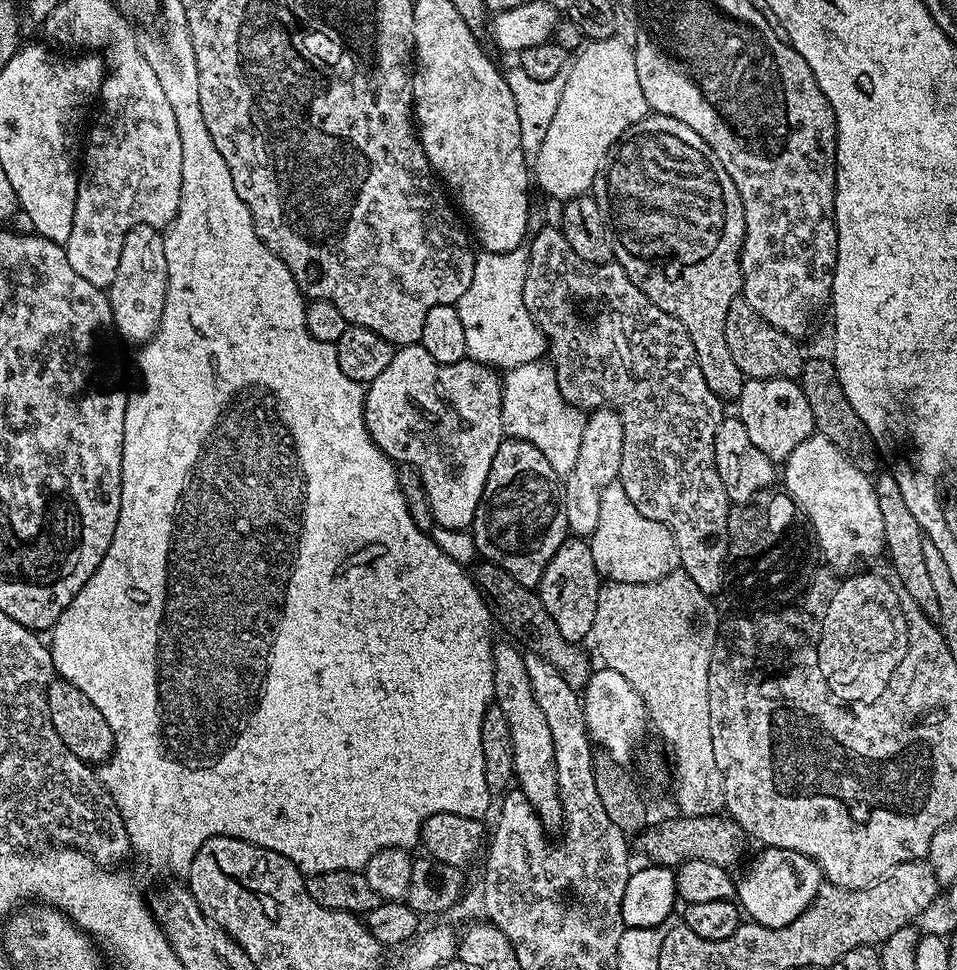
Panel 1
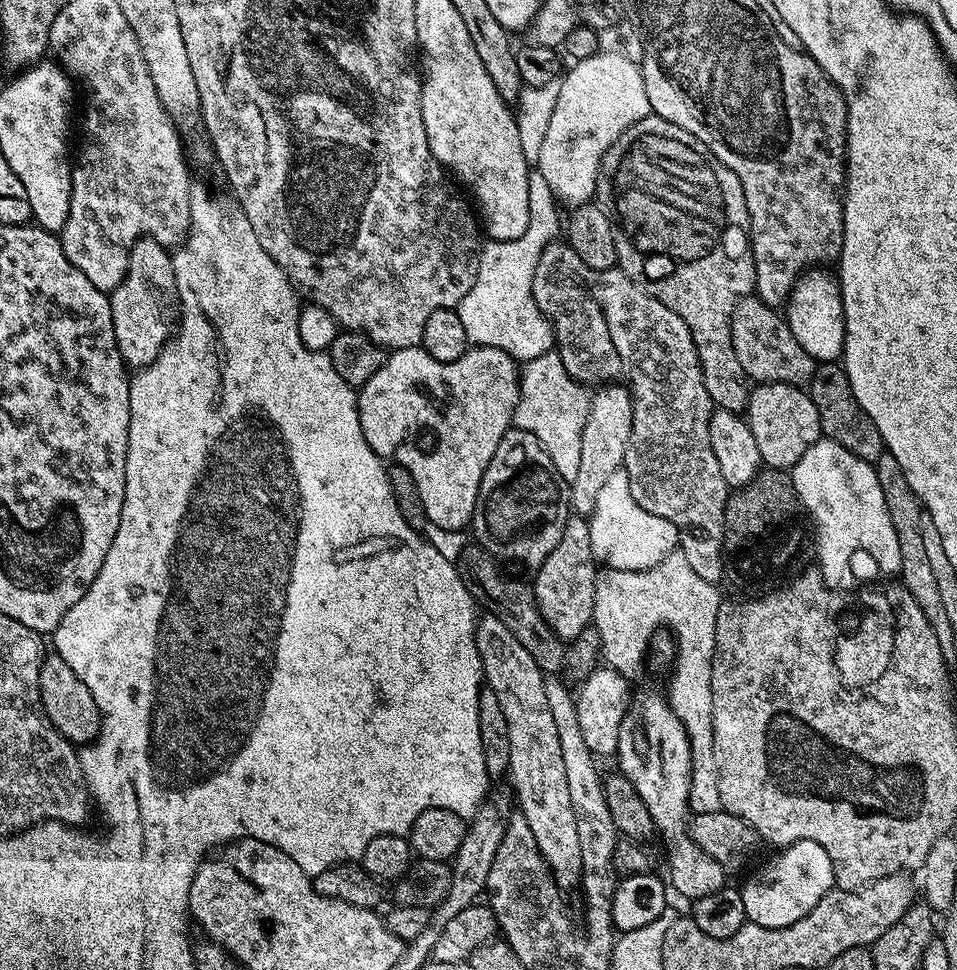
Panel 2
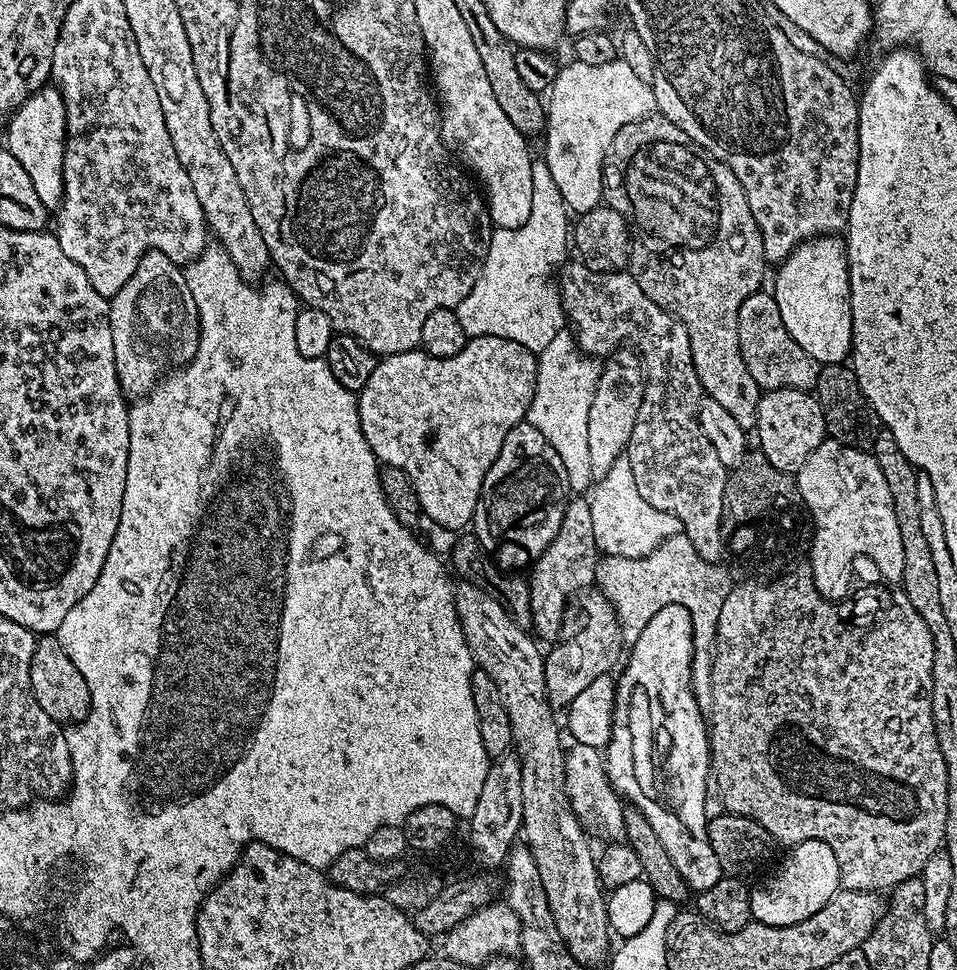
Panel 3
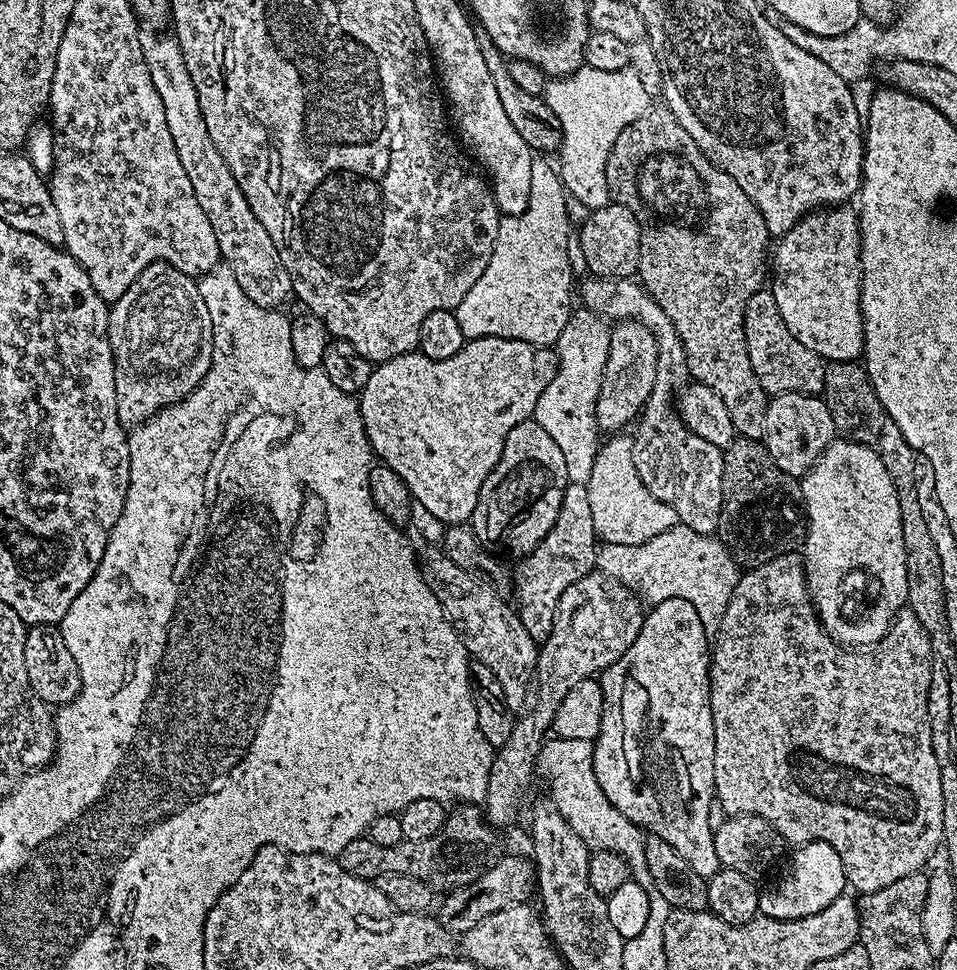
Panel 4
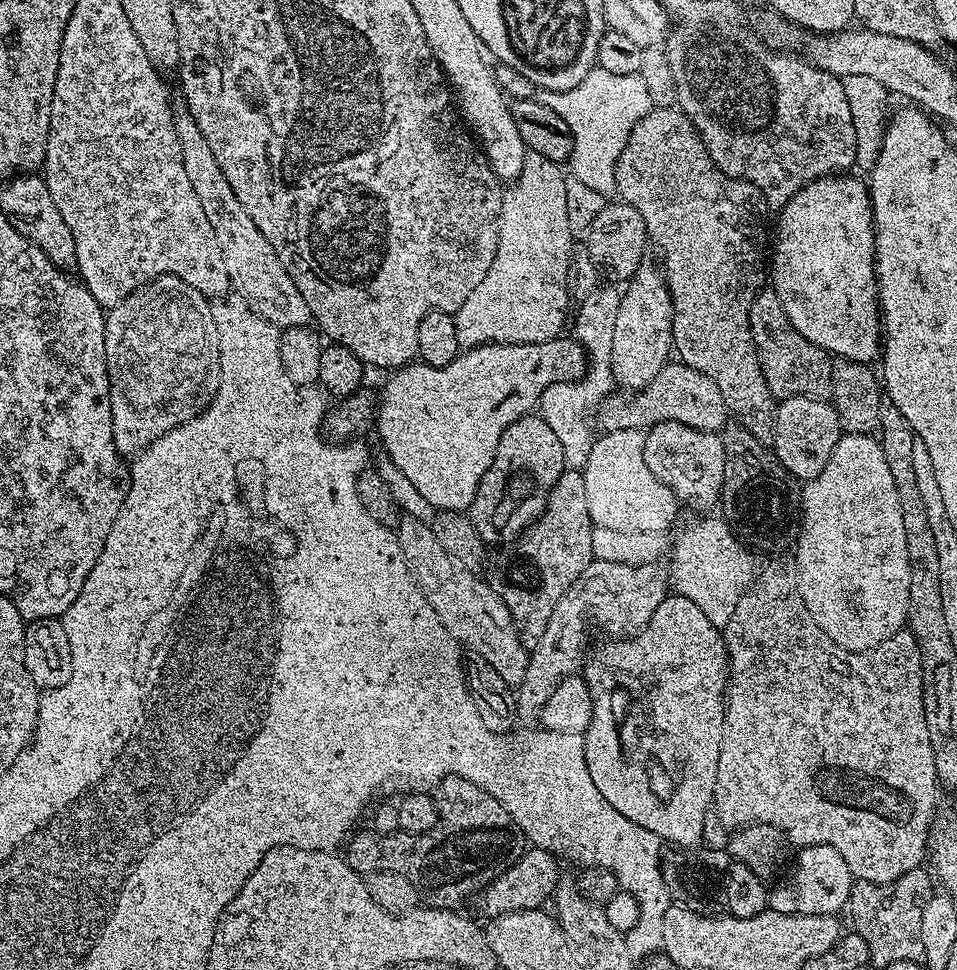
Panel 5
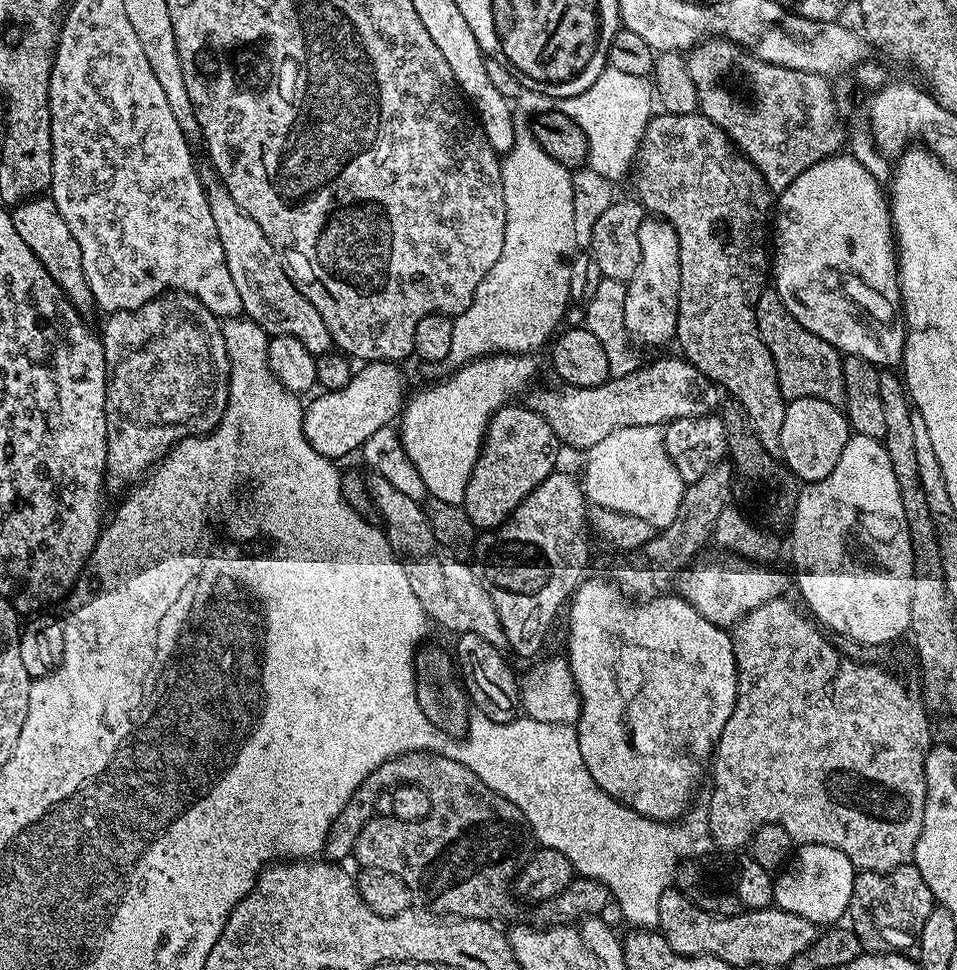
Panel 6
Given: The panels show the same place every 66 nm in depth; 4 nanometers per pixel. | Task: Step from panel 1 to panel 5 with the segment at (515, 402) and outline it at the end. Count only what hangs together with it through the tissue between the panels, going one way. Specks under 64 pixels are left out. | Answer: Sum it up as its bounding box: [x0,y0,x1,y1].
[539,286,621,470]

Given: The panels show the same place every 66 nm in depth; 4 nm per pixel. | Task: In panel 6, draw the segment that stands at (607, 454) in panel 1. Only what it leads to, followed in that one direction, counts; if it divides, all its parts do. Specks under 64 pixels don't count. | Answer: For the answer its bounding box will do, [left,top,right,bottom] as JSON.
[624,218,680,347]

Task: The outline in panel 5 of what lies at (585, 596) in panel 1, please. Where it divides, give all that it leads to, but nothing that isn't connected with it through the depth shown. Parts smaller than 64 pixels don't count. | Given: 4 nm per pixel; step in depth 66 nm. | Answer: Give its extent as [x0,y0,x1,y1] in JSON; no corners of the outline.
[490,471,594,650]

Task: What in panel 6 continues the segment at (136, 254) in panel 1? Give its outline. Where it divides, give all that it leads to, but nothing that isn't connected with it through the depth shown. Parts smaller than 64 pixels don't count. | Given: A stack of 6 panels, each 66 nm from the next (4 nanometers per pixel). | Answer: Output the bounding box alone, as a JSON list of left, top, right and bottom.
[102,292,232,487]

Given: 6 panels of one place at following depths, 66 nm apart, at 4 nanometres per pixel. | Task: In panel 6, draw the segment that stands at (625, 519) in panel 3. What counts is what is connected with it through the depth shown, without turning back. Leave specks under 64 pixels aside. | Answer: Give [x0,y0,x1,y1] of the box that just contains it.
[582,424,686,530]

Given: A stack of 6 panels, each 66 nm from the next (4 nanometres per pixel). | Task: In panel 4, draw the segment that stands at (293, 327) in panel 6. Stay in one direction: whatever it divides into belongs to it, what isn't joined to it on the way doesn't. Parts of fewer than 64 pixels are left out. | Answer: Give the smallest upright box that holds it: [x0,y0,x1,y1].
[143,34,294,310]

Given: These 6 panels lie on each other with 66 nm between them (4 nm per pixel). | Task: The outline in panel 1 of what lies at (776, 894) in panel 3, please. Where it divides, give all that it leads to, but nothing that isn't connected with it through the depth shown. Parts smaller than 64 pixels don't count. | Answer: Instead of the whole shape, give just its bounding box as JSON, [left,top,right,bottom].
[735,847,822,928]

